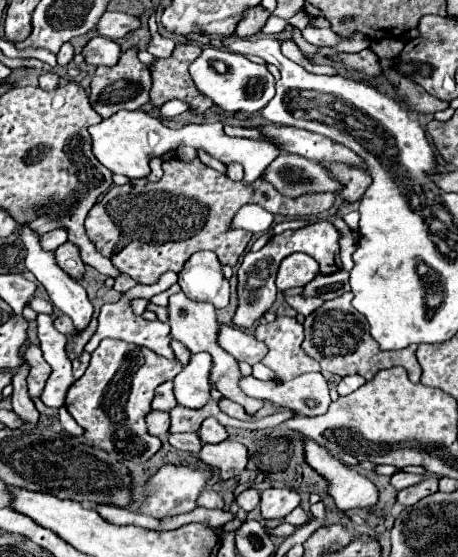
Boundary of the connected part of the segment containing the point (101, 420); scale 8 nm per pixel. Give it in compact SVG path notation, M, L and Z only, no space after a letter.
M107 338L91 354L87 372L69 388L65 406L85 430L85 438L91 440L93 446L103 448L109 454L121 454L131 462L147 462L161 448L161 440L151 436L145 424L155 388L173 380L181 368L177 358L161 358L159 354L153 354L153 350Z

